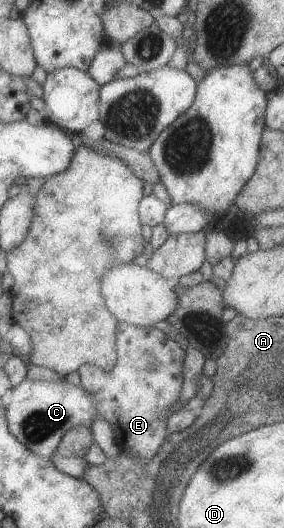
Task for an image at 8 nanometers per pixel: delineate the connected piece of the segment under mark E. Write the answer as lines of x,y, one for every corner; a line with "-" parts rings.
117,323
116,327
117,331
114,333
115,367
109,373
103,373
101,369
93,365
83,365
78,371
80,386
91,395
100,418
109,423
113,430
114,442
119,449
127,452
136,462
145,463
157,454
167,435
166,420
168,415
173,413
169,411
169,408
178,401
182,389
184,351
173,339
151,326
139,328

